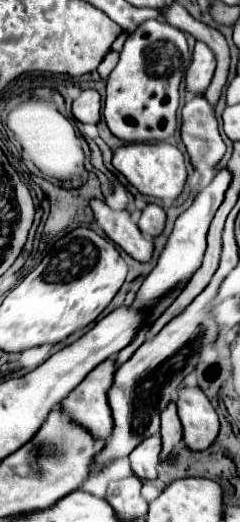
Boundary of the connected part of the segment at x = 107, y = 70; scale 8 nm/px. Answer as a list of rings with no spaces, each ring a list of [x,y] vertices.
[[[109,52],[107,56],[105,56],[105,60],[99,64],[99,68],[97,68],[97,72],[99,72],[99,76],[105,80],[109,74],[111,74],[111,70],[117,66],[117,60],[119,60],[119,54],[117,52]]]

